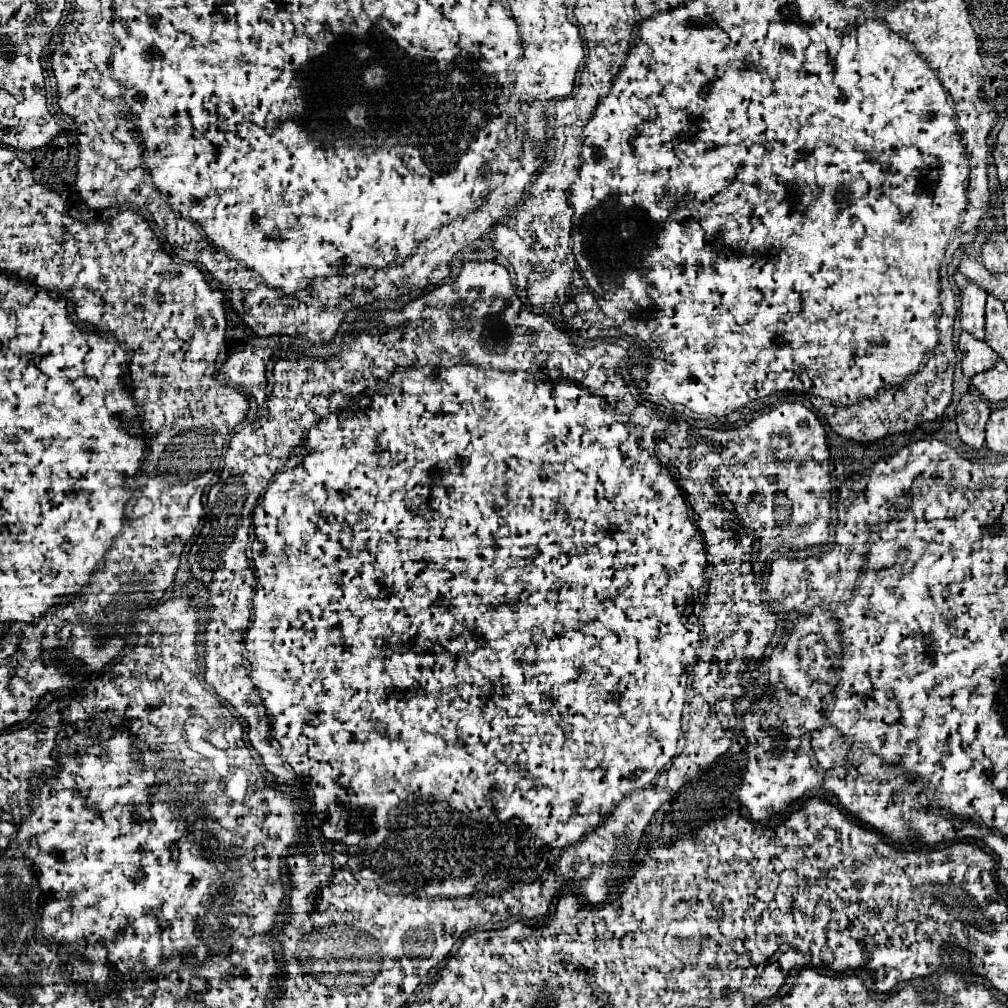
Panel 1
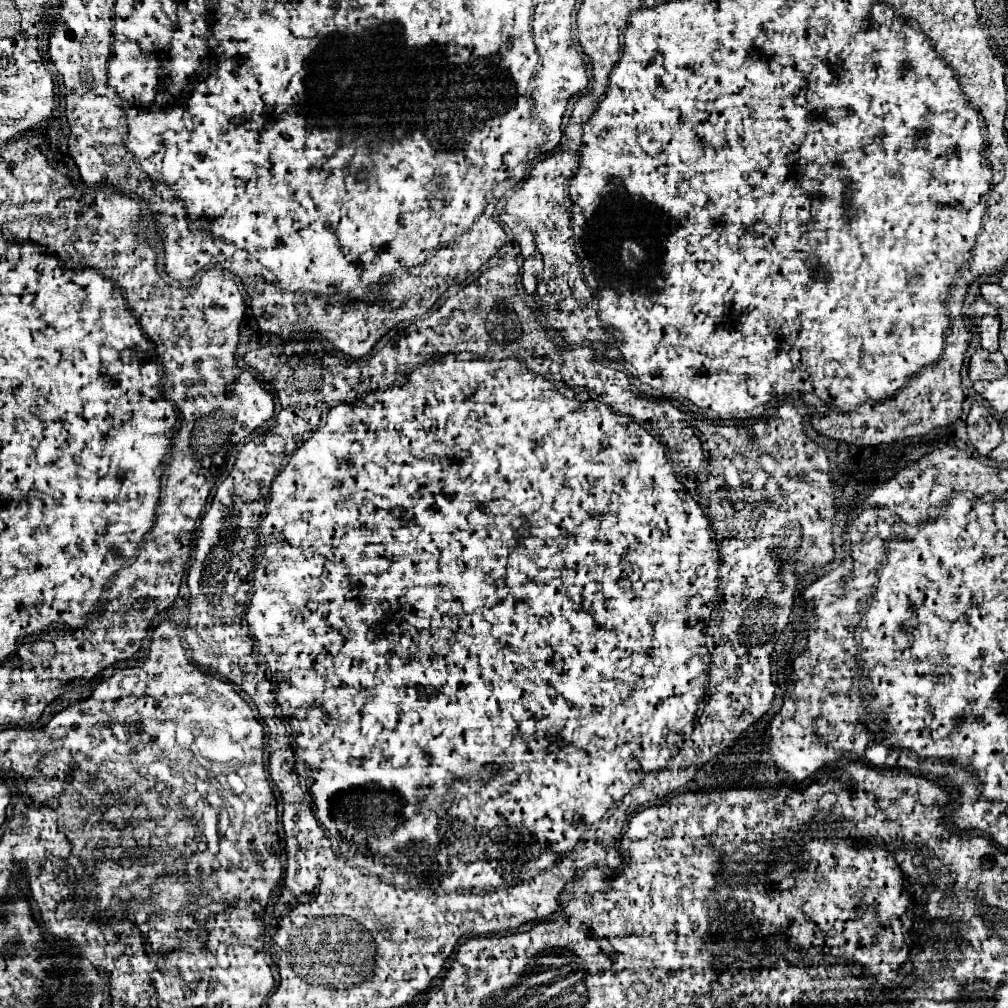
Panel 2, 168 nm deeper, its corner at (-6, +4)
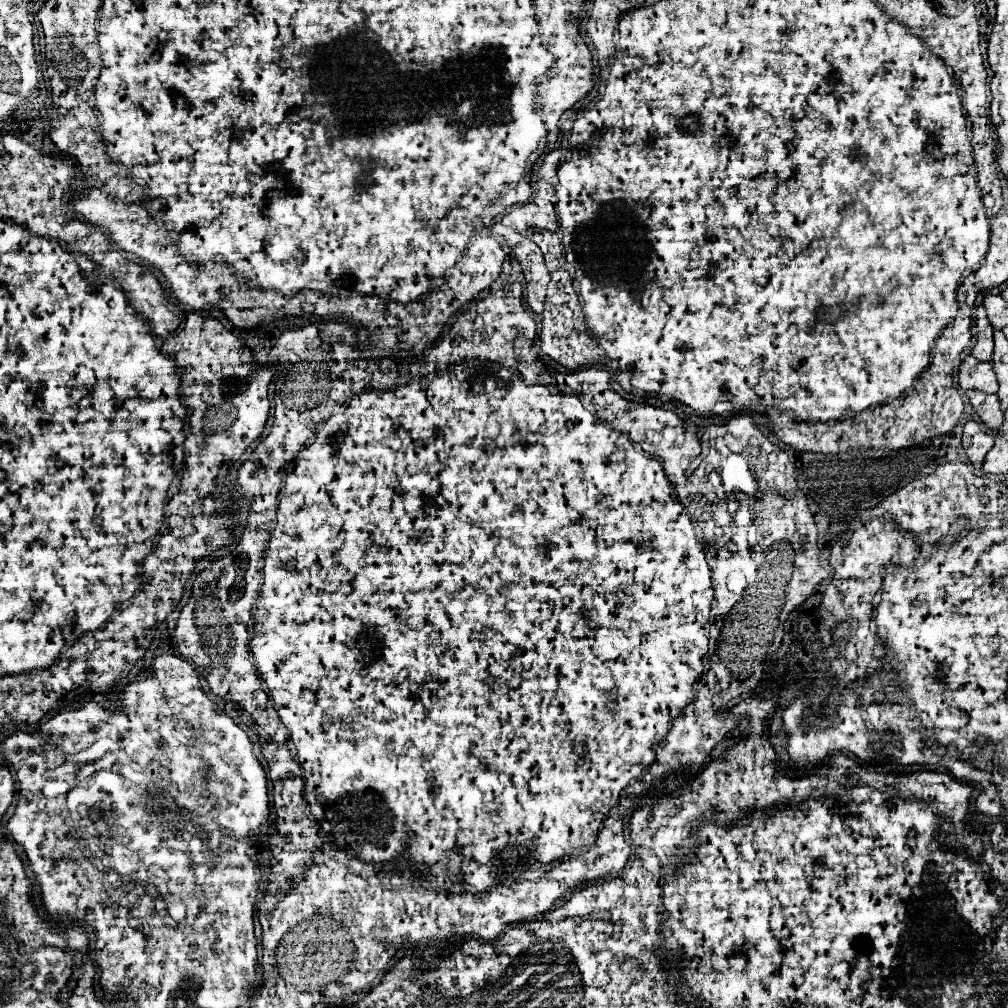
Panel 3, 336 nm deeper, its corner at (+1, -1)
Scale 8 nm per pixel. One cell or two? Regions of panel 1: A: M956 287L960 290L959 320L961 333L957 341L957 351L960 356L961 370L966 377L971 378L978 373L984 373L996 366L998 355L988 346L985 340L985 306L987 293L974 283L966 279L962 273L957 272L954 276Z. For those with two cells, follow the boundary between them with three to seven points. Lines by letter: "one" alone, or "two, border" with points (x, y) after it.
A: two, border (961, 331), (964, 330), (976, 338), (984, 340)

